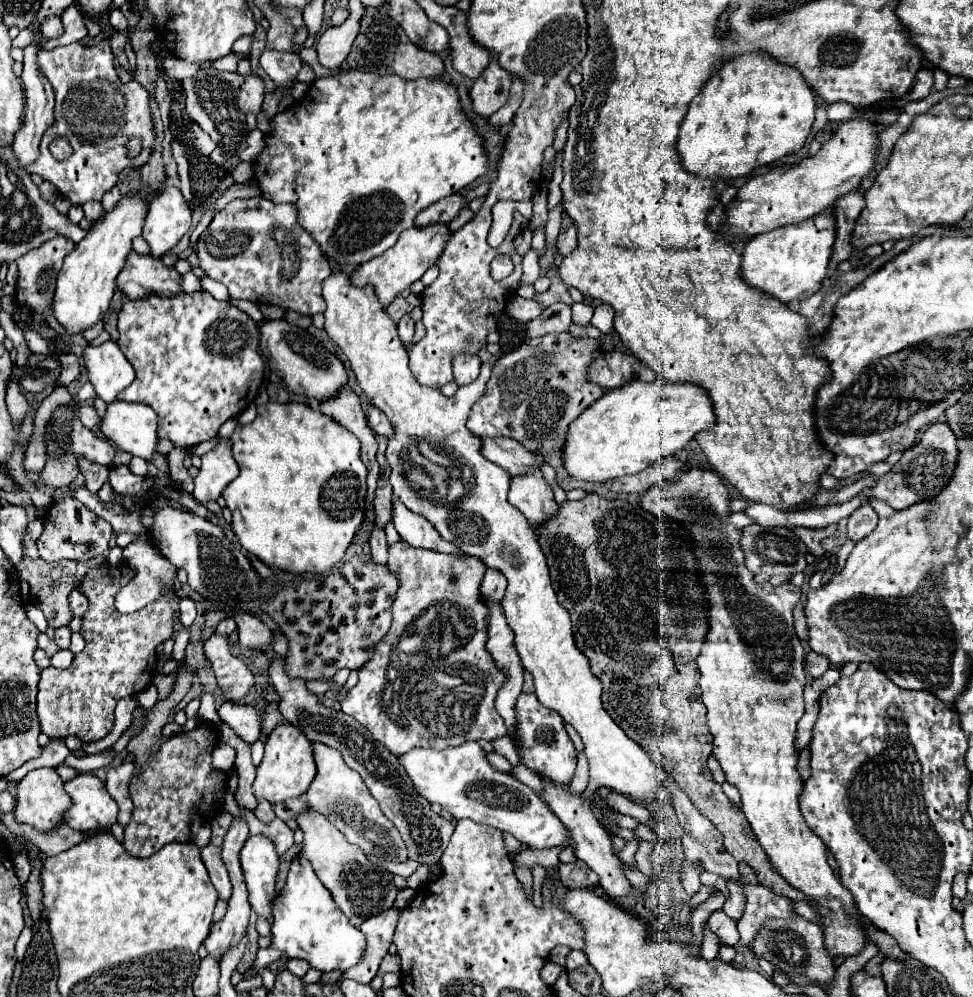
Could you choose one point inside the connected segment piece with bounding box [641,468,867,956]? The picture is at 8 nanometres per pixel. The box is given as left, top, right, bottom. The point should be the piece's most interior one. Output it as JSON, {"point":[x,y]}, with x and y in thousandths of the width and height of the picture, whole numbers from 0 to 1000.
{"point":[773,679]}

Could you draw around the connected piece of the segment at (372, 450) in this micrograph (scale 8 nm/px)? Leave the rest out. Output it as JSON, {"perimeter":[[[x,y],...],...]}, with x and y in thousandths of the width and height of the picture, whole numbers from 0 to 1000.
{"perimeter":[[[357,389],[357,393],[350,393],[350,397],[346,397],[346,401],[338,401],[338,405],[330,405],[330,413],[340,417],[348,427],[357,429],[359,433],[363,433],[369,443],[371,443],[371,461],[375,463],[377,471],[379,471],[379,479],[377,479],[377,526],[383,526],[383,499],[385,499],[385,491],[387,491],[387,481],[392,477],[392,469],[387,465],[387,439],[385,433],[377,427],[375,415],[369,407],[369,399],[365,393],[361,393]]]}

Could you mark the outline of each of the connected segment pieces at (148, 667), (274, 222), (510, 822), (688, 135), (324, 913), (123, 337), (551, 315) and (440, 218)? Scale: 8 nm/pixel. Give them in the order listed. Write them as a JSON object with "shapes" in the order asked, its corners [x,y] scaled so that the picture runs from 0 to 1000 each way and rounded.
{"shapes":[[[[104,566],[85,580],[83,592],[91,600],[91,614],[85,618],[85,628],[83,636],[87,638],[87,652],[77,656],[75,666],[69,672],[61,670],[46,670],[42,674],[42,684],[40,684],[40,696],[38,696],[38,716],[42,724],[42,734],[48,736],[52,742],[65,742],[69,738],[79,738],[85,744],[100,744],[112,736],[116,730],[116,712],[120,704],[128,698],[139,698],[147,690],[155,686],[159,680],[159,670],[161,670],[161,648],[174,640],[176,628],[178,628],[178,618],[184,614],[182,608],[182,596],[170,596],[165,602],[151,606],[149,610],[137,614],[137,616],[124,616],[118,610],[118,596],[128,590],[135,582],[137,574],[131,568],[112,568]]],[[[270,197],[235,203],[207,235],[202,257],[207,269],[235,289],[237,299],[281,305],[313,317],[334,313],[330,283],[340,275],[340,265],[326,241],[307,225],[301,205],[281,205]]],[[[478,744],[474,748],[457,752],[424,750],[410,758],[418,770],[427,790],[441,804],[453,806],[466,820],[482,820],[492,826],[509,828],[517,835],[525,835],[544,851],[566,851],[581,845],[581,828],[568,814],[550,798],[546,790],[519,774],[511,774],[503,768],[496,750],[490,744]]],[[[768,50],[743,62],[741,68],[723,84],[720,92],[710,100],[696,142],[700,160],[708,173],[725,179],[768,177],[778,166],[792,164],[823,150],[838,122],[838,110],[840,98],[819,68],[797,60],[792,54],[786,54],[786,50]]],[[[305,857],[299,865],[295,887],[281,907],[281,947],[279,951],[268,951],[254,975],[254,983],[264,981],[270,971],[281,967],[287,961],[311,961],[320,971],[330,975],[340,973],[359,973],[375,957],[377,945],[375,937],[369,931],[363,931],[357,925],[357,919],[346,911],[340,901],[340,895],[330,887],[318,863]]],[[[215,293],[186,295],[180,299],[155,297],[145,303],[128,303],[122,313],[122,349],[141,377],[122,401],[155,407],[163,417],[163,437],[184,449],[198,449],[223,435],[229,423],[246,417],[264,397],[270,383],[272,361],[266,353],[266,327],[244,307],[221,301]]],[[[572,303],[568,307],[564,307],[556,317],[552,317],[550,321],[546,321],[542,325],[542,337],[544,339],[552,339],[552,337],[560,337],[566,333],[581,333],[587,327],[587,307]]],[[[468,195],[461,197],[457,201],[451,201],[449,205],[445,205],[439,211],[433,211],[429,215],[427,227],[437,227],[437,225],[447,225],[447,223],[464,223],[476,209],[480,209],[478,197],[476,195]]]]}

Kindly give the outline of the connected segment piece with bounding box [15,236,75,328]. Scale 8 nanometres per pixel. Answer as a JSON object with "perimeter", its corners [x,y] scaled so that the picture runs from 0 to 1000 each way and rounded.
{"perimeter":[[[57,237],[57,239],[44,243],[40,249],[34,249],[32,253],[28,253],[26,257],[22,257],[17,261],[20,281],[17,281],[17,289],[15,289],[15,301],[20,303],[20,307],[26,307],[34,313],[34,327],[38,327],[38,329],[50,329],[48,315],[54,315],[54,297],[57,297],[59,273],[63,271],[65,259],[75,249],[77,249],[75,241],[71,241],[67,237]]]}

